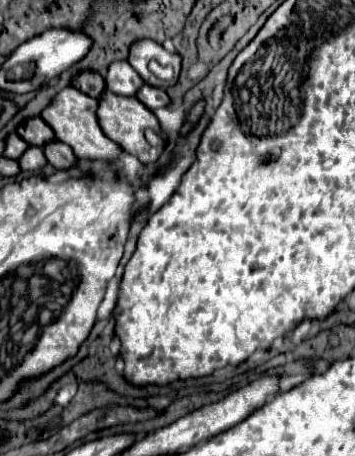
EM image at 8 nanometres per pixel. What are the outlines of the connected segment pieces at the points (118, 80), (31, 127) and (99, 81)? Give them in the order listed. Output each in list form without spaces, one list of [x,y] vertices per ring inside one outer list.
[[[112,62],[106,74],[108,90],[118,96],[136,96],[144,86],[140,74],[128,62]]]
[[[32,118],[32,120],[28,120],[26,124],[22,124],[22,126],[18,128],[18,134],[20,134],[24,140],[28,140],[28,144],[32,144],[32,146],[44,146],[44,144],[56,140],[52,128],[50,128],[42,118]]]
[[[82,72],[80,76],[76,76],[76,80],[72,82],[74,88],[78,88],[80,92],[92,96],[92,98],[98,98],[104,94],[106,90],[106,84],[104,84],[104,78],[96,72]]]

